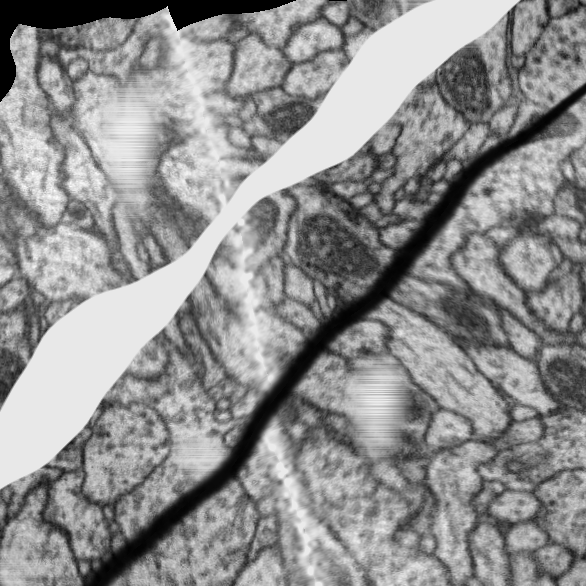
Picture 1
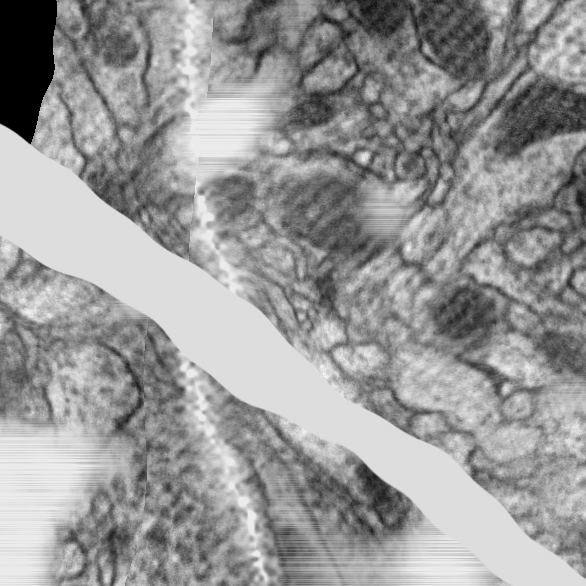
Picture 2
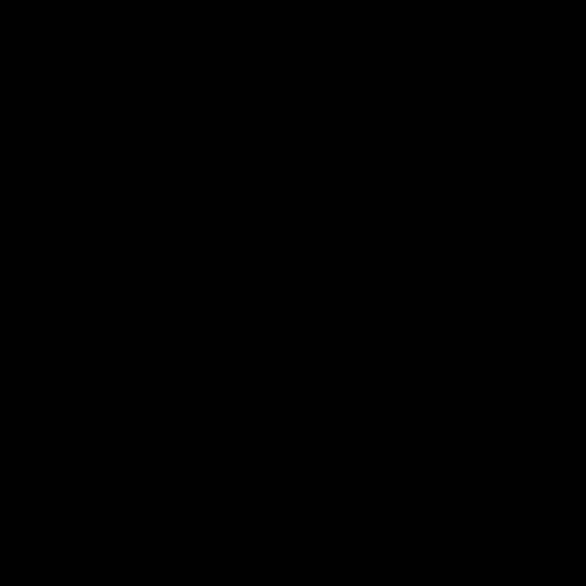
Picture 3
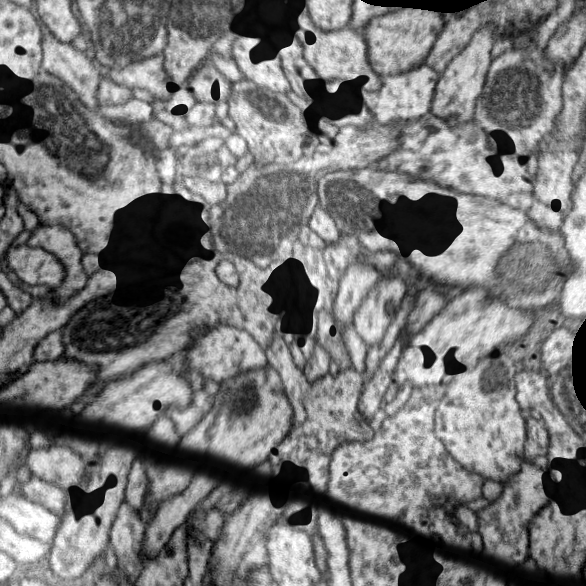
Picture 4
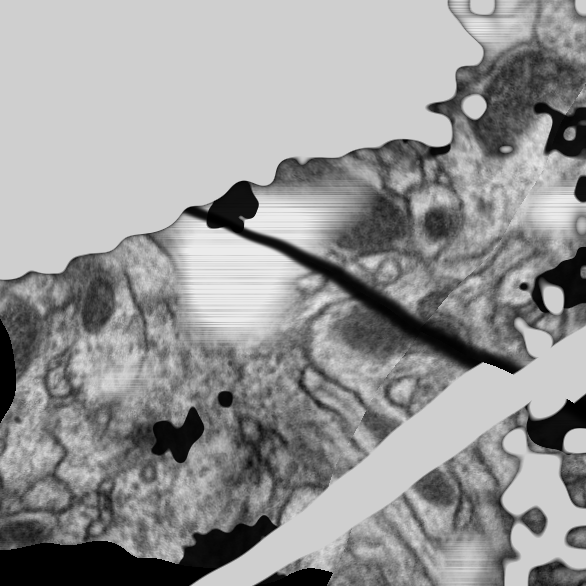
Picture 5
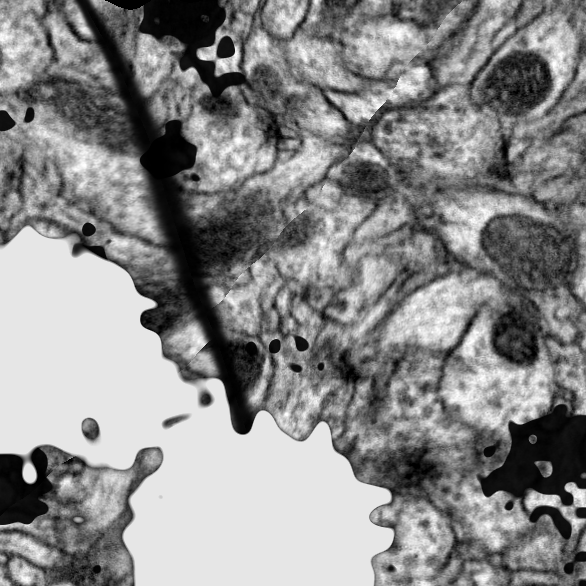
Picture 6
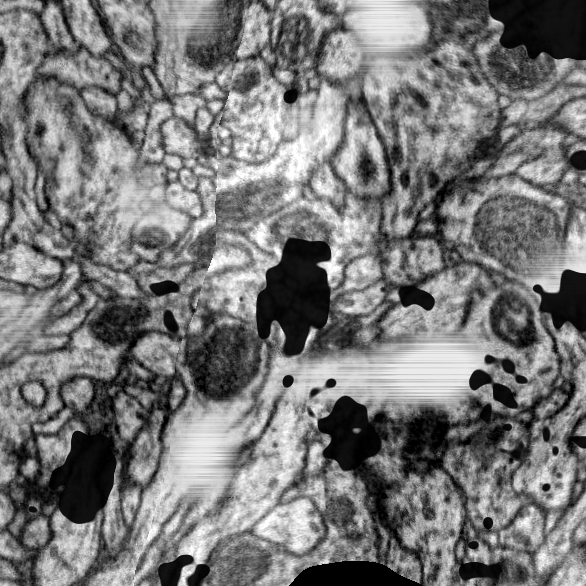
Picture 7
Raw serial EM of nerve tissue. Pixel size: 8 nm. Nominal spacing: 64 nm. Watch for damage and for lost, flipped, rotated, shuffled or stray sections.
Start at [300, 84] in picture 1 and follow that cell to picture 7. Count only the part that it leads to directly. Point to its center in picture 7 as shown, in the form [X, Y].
[250, 33]

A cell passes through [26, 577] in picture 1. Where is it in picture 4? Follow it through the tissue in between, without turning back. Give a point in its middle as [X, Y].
[561, 539]

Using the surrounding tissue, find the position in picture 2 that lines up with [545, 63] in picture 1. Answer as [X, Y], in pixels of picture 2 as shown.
[560, 39]

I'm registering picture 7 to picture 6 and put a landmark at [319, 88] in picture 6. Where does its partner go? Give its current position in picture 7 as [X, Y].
[336, 13]

